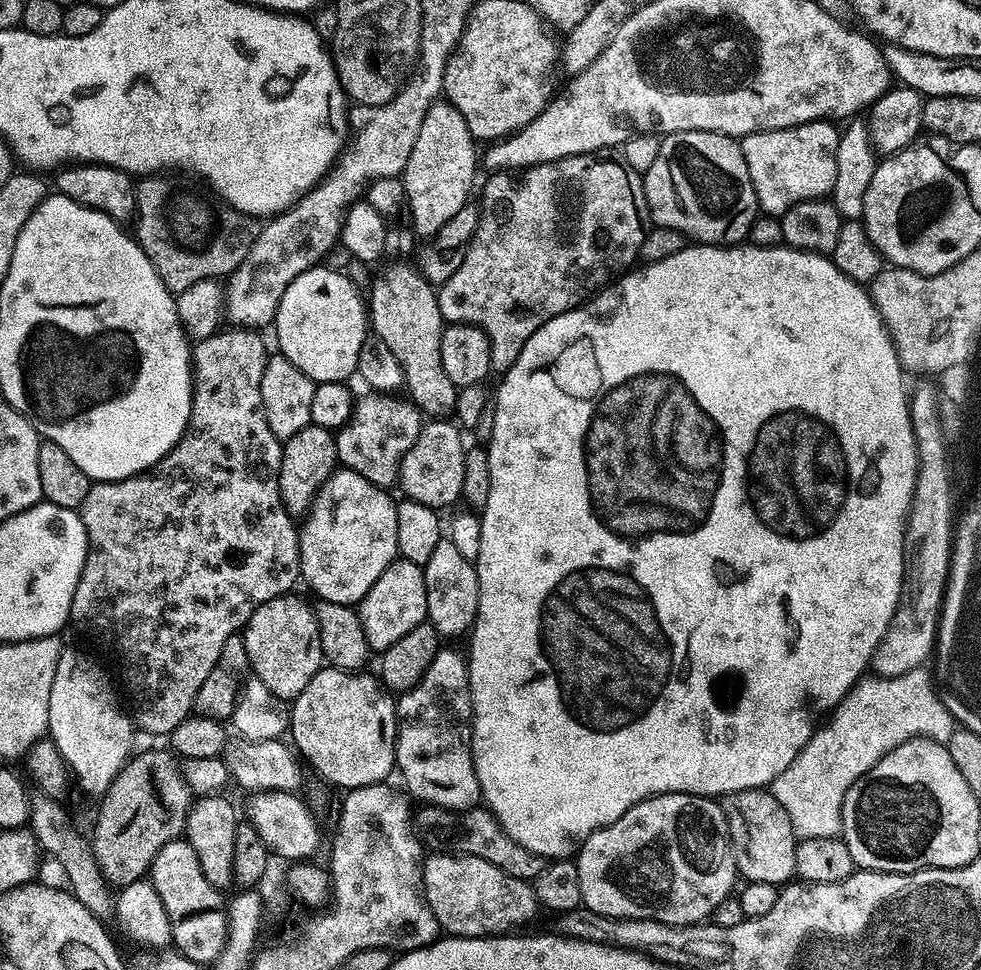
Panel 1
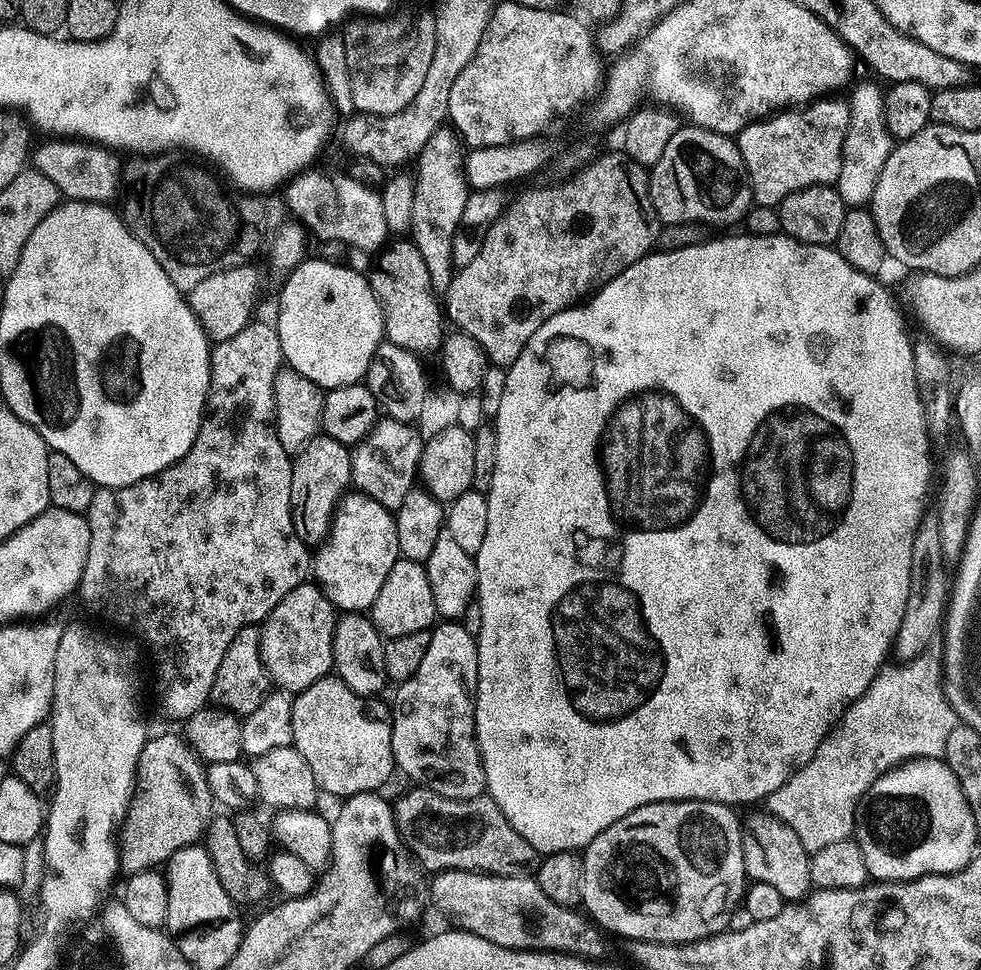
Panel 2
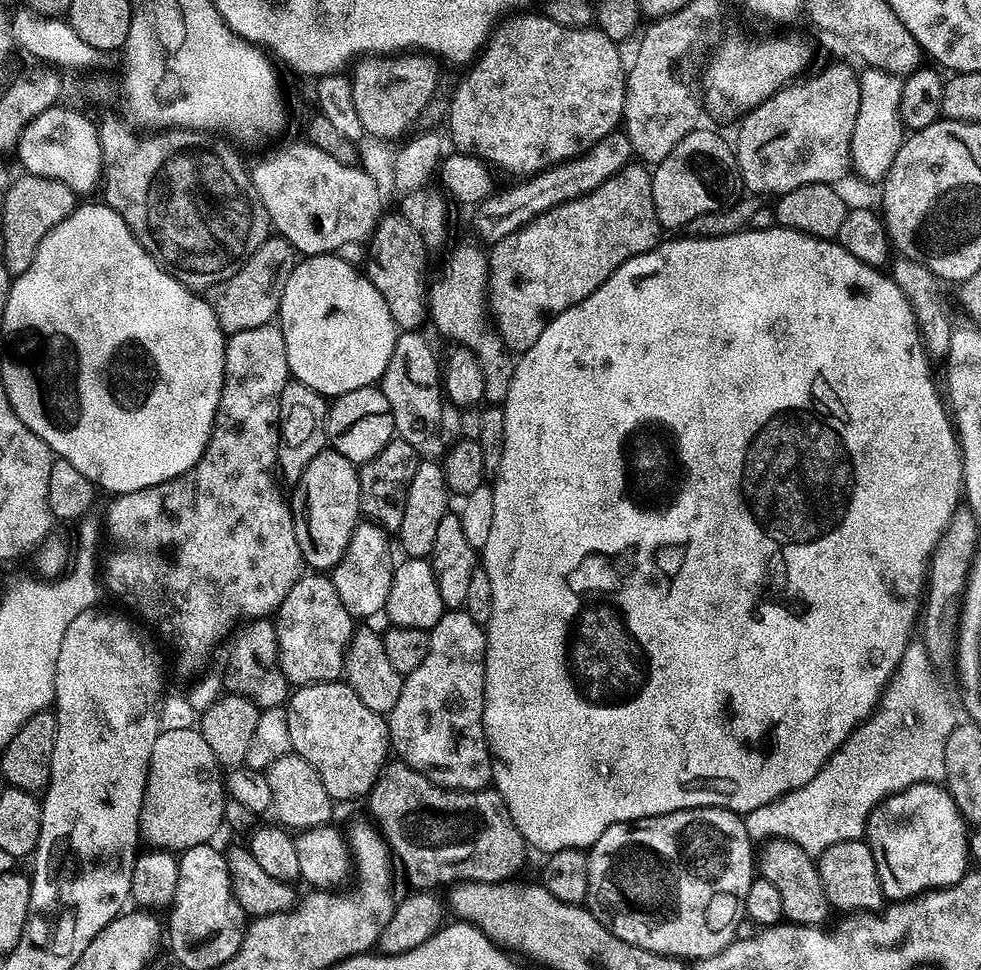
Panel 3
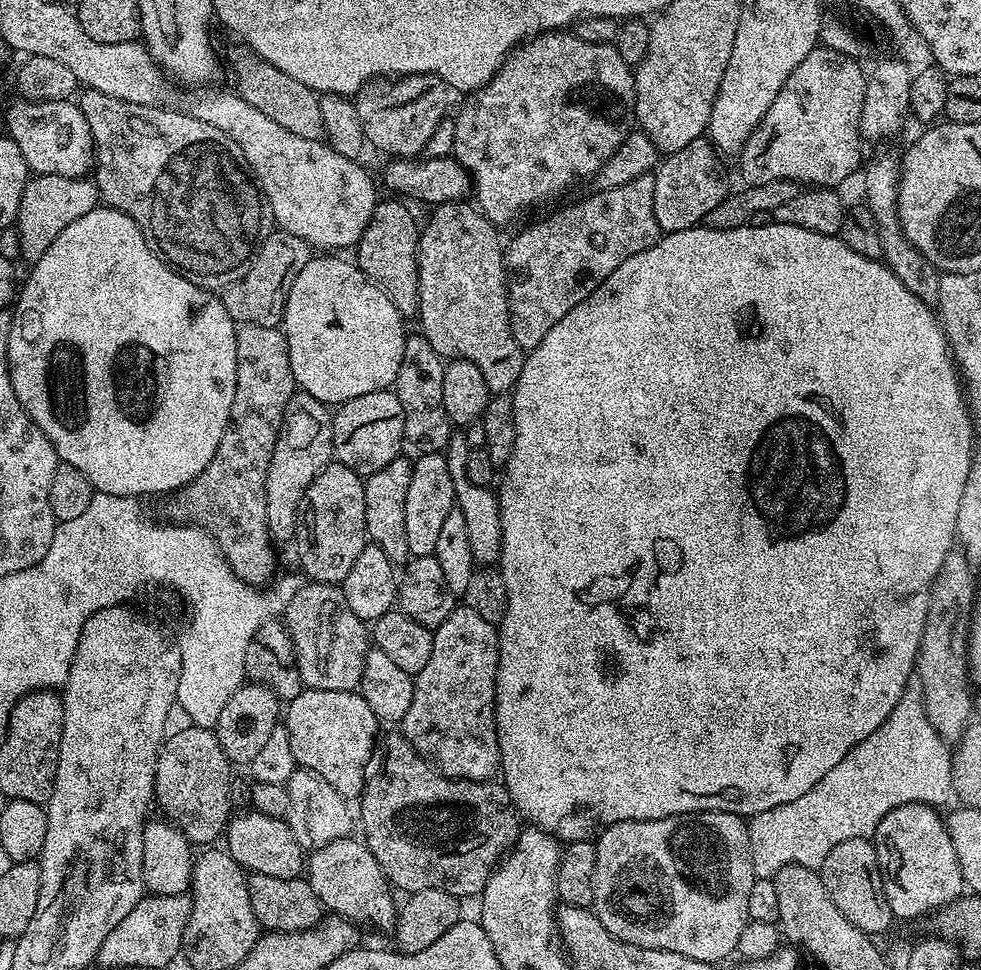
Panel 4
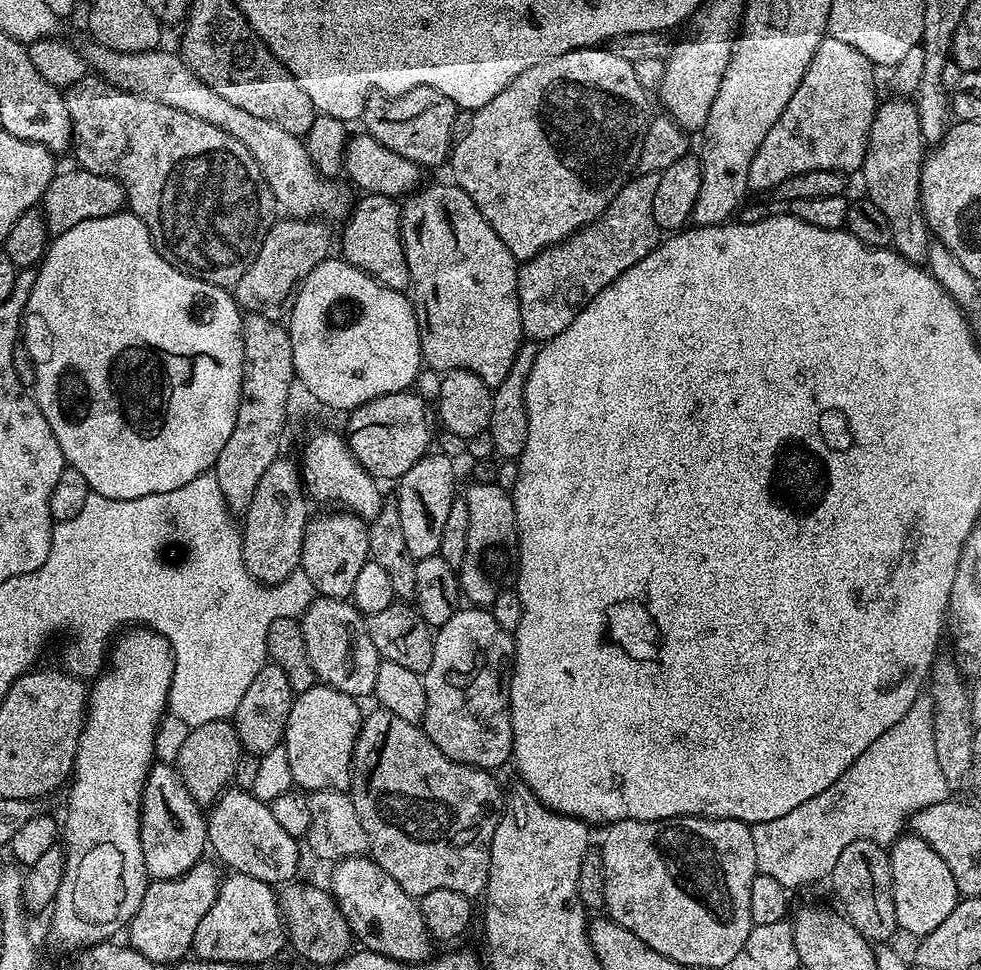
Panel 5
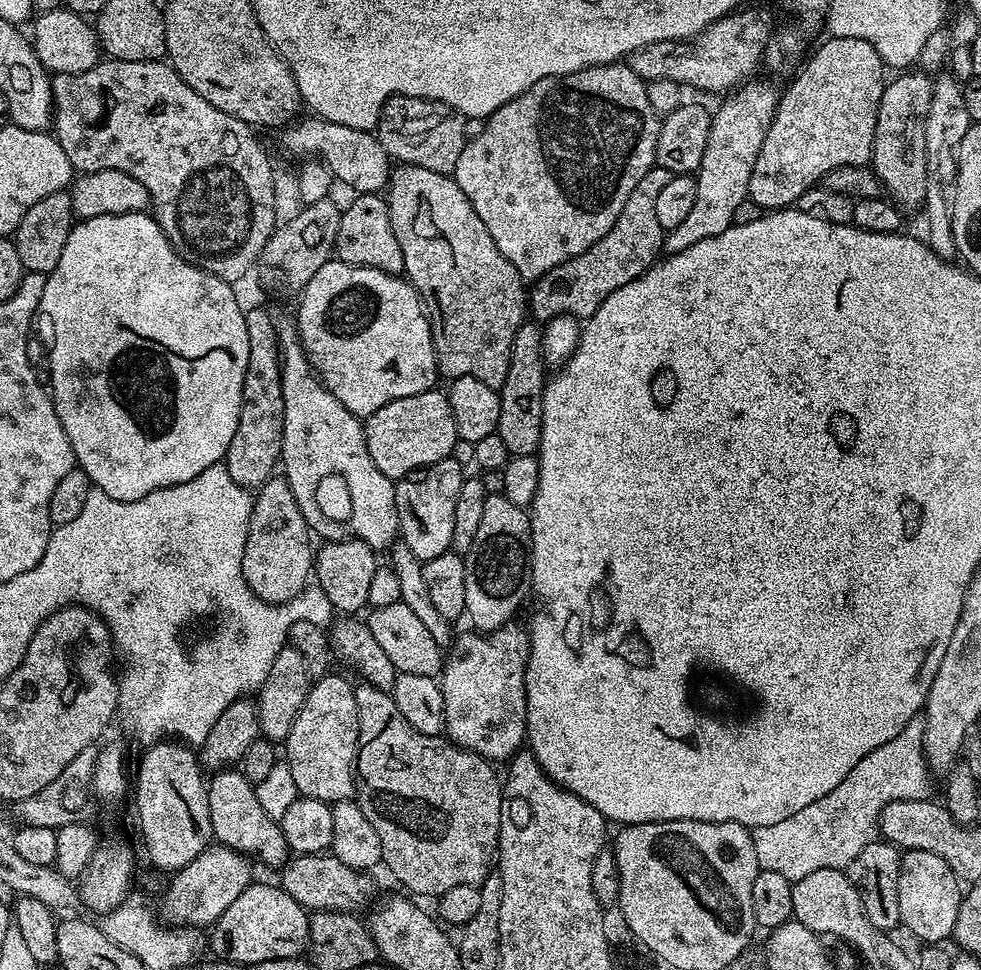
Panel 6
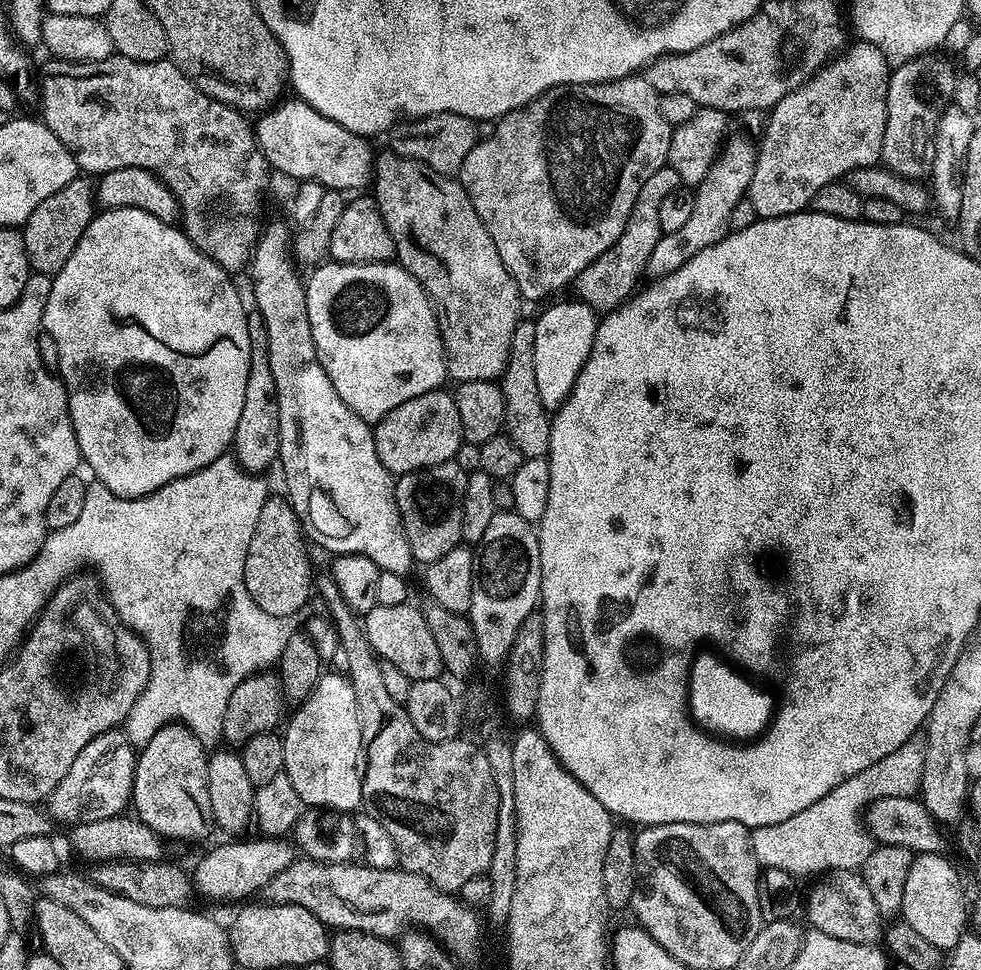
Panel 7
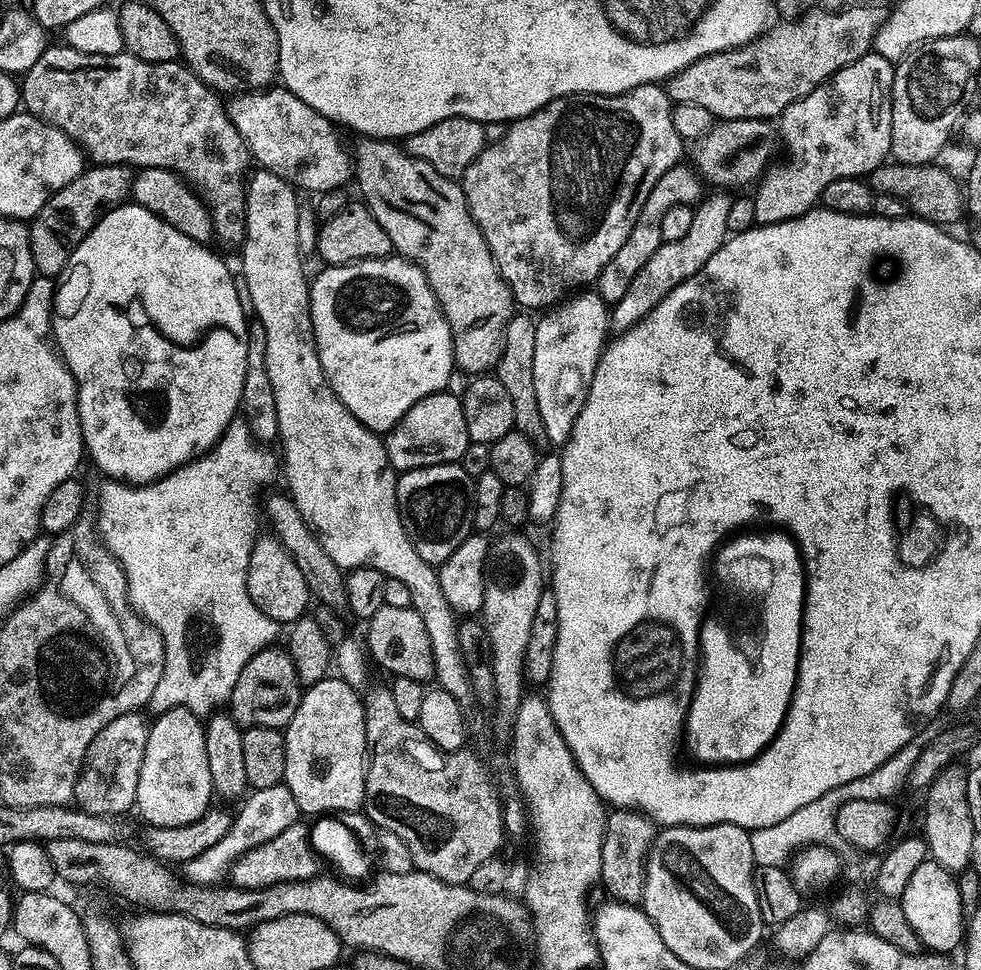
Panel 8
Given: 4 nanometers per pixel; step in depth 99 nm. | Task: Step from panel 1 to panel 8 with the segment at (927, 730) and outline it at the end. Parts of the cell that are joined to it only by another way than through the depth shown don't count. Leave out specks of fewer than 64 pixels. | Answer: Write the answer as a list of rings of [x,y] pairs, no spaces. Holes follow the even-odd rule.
[[[919,739],[911,740],[910,742],[906,742],[906,746],[902,746],[902,750],[898,750],[898,754],[894,754],[890,758],[886,758],[886,762],[882,762],[882,766],[878,766],[878,770],[870,770],[870,774],[862,774],[862,778],[854,778],[854,782],[846,782],[846,786],[838,786],[834,790],[830,790],[826,795],[822,798],[818,798],[814,802],[810,802],[806,806],[802,806],[802,810],[794,810],[794,814],[790,814],[790,818],[782,818],[782,822],[774,822],[774,826],[762,826],[761,828],[751,829],[748,833],[748,837],[750,838],[750,850],[754,850],[754,862],[756,863],[756,868],[761,868],[762,866],[781,866],[793,855],[793,852],[800,847],[810,844],[823,844],[828,840],[827,836],[830,837],[834,832],[834,809],[847,802],[848,800],[887,800],[891,801],[893,799],[892,795],[895,794],[896,791],[899,790],[900,787],[905,787],[905,784],[908,781],[908,775],[910,774],[910,766],[914,766],[914,762],[918,758],[918,754],[920,753],[922,744]]]

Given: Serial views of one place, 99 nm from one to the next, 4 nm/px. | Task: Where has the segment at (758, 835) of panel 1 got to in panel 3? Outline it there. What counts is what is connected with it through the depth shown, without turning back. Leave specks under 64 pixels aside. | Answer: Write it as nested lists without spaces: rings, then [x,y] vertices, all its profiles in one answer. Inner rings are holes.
[[[768,838],[763,841],[762,847],[764,849],[758,852],[758,872],[766,882],[777,888],[782,898],[784,920],[794,924],[821,925],[830,913],[830,905],[822,890],[817,861],[792,840]]]

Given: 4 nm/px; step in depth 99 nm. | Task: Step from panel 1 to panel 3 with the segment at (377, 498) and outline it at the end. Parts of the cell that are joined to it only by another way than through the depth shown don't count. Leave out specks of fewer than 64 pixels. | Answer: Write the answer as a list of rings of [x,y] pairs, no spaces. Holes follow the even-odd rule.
[[[375,522],[357,523],[342,558],[336,567],[331,569],[330,578],[334,582],[334,590],[338,590],[338,598],[342,598],[342,606],[353,618],[360,616],[380,616],[386,606],[386,598],[390,594],[390,582],[394,571],[392,548],[388,545],[389,533]]]

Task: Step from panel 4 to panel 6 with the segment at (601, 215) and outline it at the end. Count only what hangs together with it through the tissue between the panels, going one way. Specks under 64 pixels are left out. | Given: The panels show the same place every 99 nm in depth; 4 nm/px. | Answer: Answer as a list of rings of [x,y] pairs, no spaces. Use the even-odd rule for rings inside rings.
[[[653,167],[634,186],[630,198],[626,198],[626,206],[622,214],[614,222],[614,226],[601,240],[594,242],[590,250],[562,262],[562,266],[554,266],[545,276],[541,276],[530,288],[530,316],[533,321],[547,322],[556,316],[575,316],[587,318],[614,294],[626,282],[634,282],[656,263],[662,252],[666,235],[658,226],[656,204],[658,194],[662,194],[666,182],[670,182],[673,173],[665,168]]]

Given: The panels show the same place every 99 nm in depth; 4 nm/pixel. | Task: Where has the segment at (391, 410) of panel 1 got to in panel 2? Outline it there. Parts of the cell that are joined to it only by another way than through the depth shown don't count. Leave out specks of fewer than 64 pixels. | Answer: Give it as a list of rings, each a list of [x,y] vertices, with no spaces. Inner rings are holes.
[[[389,418],[377,419],[367,436],[351,449],[352,484],[374,502],[395,510],[402,506],[406,494],[410,494],[418,480],[420,459],[425,437],[420,436],[415,423]]]

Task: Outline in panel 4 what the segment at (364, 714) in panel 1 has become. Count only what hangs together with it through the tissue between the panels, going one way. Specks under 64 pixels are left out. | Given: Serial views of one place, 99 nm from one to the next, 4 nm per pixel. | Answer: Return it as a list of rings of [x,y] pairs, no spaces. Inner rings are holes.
[[[305,688],[298,698],[287,701],[286,727],[290,734],[290,750],[294,750],[299,767],[317,772],[338,790],[338,794],[346,798],[359,797],[364,791],[364,767],[372,756],[372,747],[378,744],[376,715],[370,706],[366,706],[359,691]]]

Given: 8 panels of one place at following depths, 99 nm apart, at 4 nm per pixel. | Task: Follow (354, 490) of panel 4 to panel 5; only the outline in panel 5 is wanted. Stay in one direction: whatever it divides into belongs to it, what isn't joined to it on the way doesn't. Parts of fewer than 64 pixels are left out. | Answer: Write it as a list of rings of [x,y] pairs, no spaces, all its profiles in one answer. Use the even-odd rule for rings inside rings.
[[[344,510],[341,516],[316,516],[309,519],[302,538],[299,571],[310,578],[317,593],[335,600],[348,600],[362,566],[369,560],[368,524],[358,516]]]

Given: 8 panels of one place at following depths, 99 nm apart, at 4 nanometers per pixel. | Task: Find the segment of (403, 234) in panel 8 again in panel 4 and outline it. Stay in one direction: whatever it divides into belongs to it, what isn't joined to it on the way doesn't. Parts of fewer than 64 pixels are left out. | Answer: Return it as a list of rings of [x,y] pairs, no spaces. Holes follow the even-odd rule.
[[[468,202],[438,204],[431,209],[432,217],[423,221],[416,251],[420,283],[419,331],[444,358],[474,362],[486,378],[489,393],[508,394],[522,374],[525,349],[518,346],[512,333],[512,314],[508,311],[508,275],[504,269],[505,245],[500,244],[497,225],[479,207]]]

